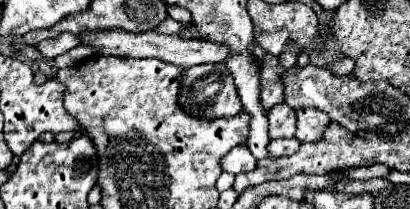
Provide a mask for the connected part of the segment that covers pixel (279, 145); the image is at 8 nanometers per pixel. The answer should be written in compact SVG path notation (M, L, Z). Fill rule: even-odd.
M280 138L280 140L270 140L268 148L270 148L270 158L282 158L282 156L290 156L298 150L300 142L296 138Z

